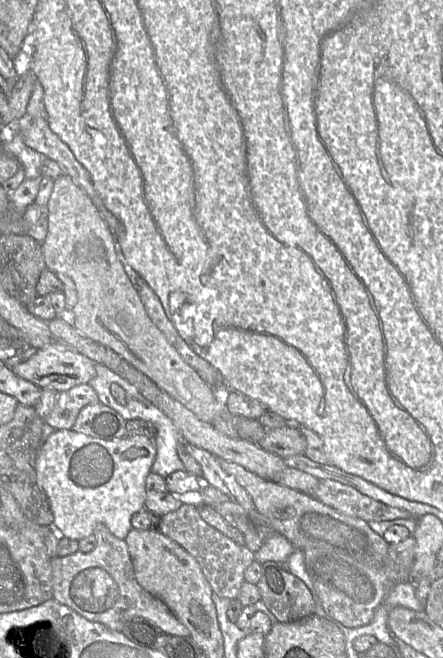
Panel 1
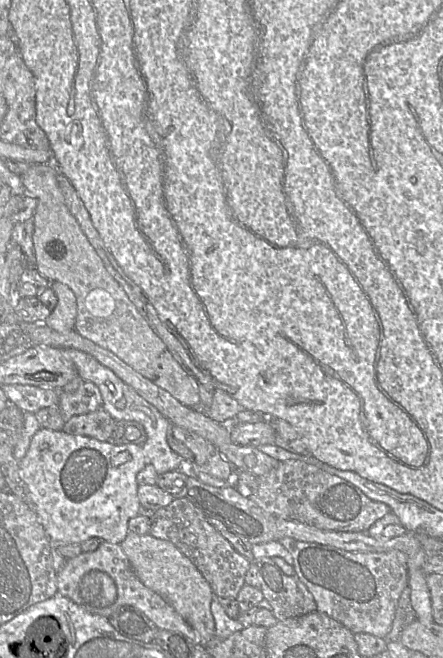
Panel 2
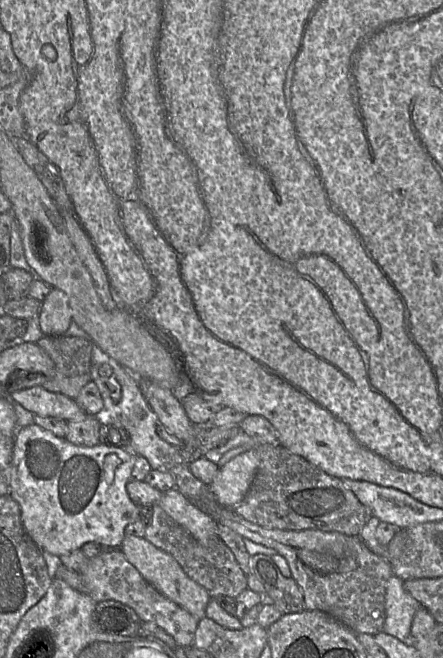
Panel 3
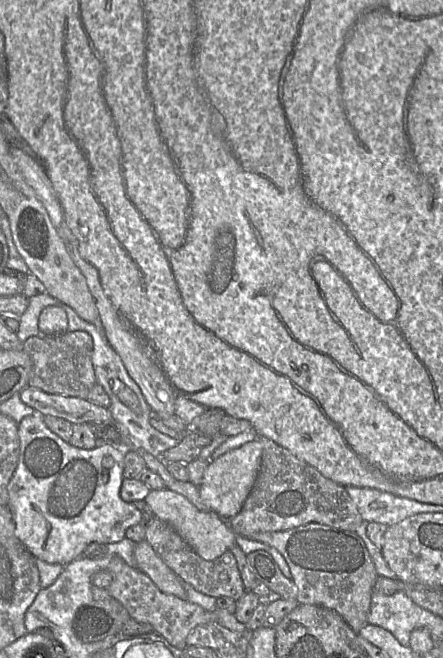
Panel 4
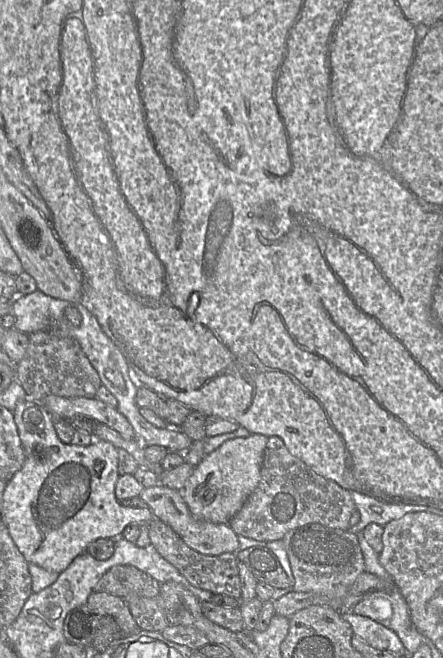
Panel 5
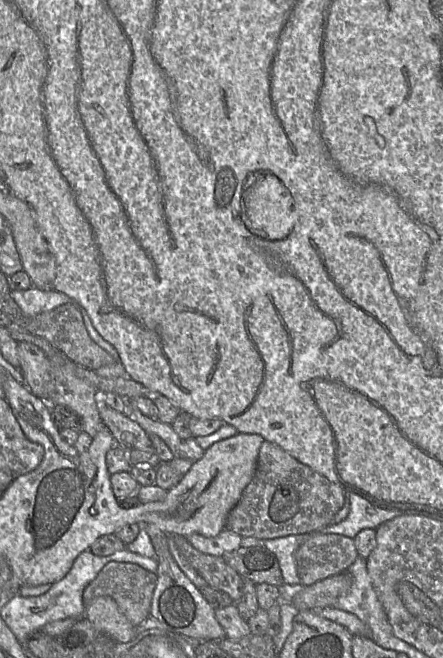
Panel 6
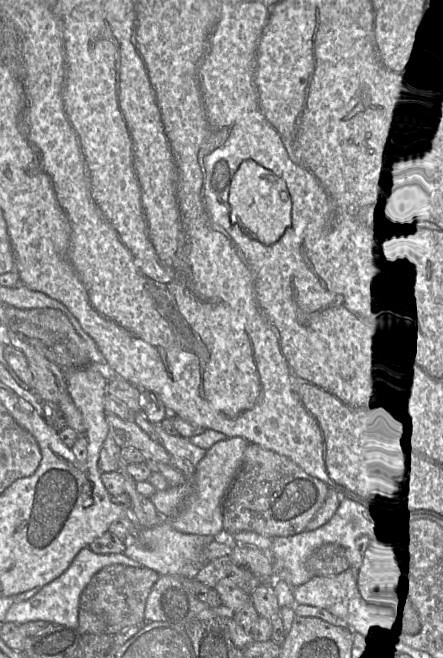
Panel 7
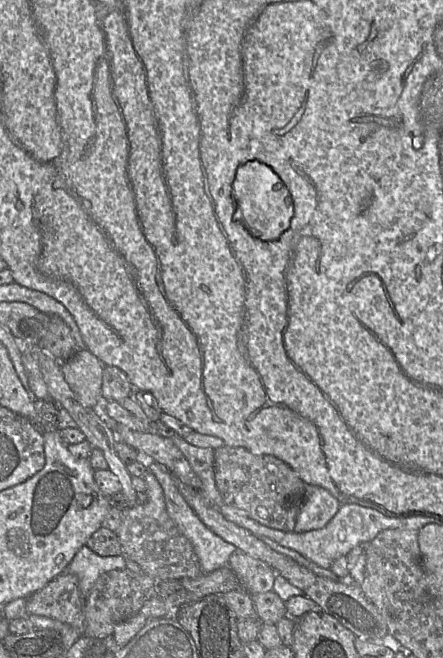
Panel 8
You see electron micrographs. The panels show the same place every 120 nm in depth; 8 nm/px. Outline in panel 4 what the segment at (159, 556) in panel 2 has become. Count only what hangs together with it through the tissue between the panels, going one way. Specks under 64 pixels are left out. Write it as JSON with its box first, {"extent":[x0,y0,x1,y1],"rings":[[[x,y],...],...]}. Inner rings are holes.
{"extent":[134,540,187,599],"rings":[[[146,540],[136,543],[134,557],[137,568],[144,572],[162,592],[187,599],[180,578],[164,563]]]}

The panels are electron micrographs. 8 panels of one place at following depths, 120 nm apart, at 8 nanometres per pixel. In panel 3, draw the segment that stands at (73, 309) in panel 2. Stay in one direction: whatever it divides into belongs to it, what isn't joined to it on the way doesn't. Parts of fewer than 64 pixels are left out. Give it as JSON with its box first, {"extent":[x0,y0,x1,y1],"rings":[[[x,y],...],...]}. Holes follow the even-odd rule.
{"extent":[39,288,71,336],"rings":[[[51,288],[40,310],[39,324],[42,333],[44,336],[62,336],[71,321],[67,295],[60,289]]]}

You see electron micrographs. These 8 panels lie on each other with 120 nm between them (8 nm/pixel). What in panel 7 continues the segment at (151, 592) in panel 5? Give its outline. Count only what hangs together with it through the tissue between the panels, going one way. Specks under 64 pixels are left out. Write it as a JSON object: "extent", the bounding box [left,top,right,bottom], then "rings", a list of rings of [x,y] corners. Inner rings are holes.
{"extent":[77,564,158,635],"rings":[[[114,564],[101,569],[81,595],[77,628],[80,634],[115,635],[145,622],[146,601],[158,578],[158,573],[145,567]]]}

